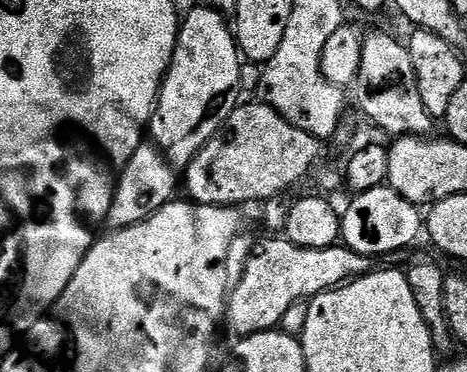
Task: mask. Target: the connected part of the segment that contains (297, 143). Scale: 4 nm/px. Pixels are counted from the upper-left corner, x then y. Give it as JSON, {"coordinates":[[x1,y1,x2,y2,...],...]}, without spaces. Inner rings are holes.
{"coordinates":[[255,100,240,104,228,116,228,120,204,144,204,148,190,161,184,175,184,194,189,201,197,202,199,206,232,206,245,207,245,202,265,204,271,198,285,195,289,186,294,186,314,165,322,154,322,146,317,137,300,128,296,128,280,112,276,112,265,102]]}

